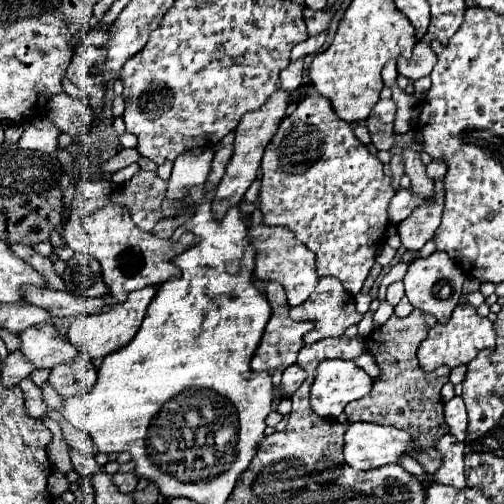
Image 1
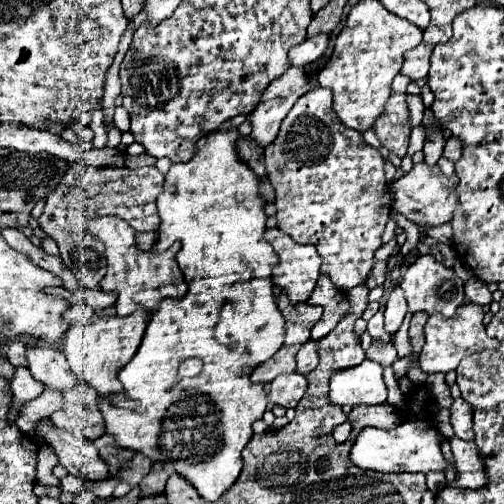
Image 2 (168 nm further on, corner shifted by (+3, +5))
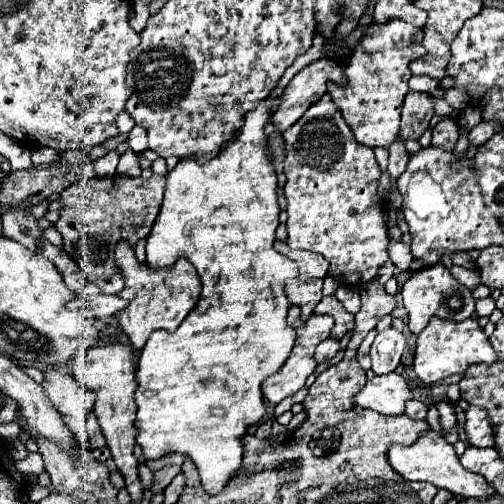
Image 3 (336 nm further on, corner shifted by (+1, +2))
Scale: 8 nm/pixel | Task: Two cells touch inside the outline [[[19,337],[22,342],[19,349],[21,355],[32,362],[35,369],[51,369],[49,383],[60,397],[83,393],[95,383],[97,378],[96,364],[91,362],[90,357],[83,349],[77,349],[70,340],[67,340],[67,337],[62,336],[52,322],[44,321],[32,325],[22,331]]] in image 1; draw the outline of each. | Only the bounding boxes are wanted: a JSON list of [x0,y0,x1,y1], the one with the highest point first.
[[19,321,79,369],[49,349,97,397]]

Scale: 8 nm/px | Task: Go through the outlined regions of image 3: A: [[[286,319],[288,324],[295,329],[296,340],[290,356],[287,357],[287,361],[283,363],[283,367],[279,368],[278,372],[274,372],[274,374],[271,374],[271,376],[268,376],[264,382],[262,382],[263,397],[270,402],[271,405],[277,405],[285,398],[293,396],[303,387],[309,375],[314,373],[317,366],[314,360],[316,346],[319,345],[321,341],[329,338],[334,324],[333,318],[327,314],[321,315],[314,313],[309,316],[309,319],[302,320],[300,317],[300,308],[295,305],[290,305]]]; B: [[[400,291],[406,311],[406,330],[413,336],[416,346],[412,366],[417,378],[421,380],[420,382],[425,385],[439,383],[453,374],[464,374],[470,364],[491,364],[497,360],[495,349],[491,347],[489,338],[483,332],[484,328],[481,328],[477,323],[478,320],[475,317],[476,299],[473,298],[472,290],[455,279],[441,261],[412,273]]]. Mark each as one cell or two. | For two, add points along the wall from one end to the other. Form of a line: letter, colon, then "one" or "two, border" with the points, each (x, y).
A: one
B: two, border (474, 316), (469, 316), (461, 321), (447, 320), (434, 316), (415, 338)

